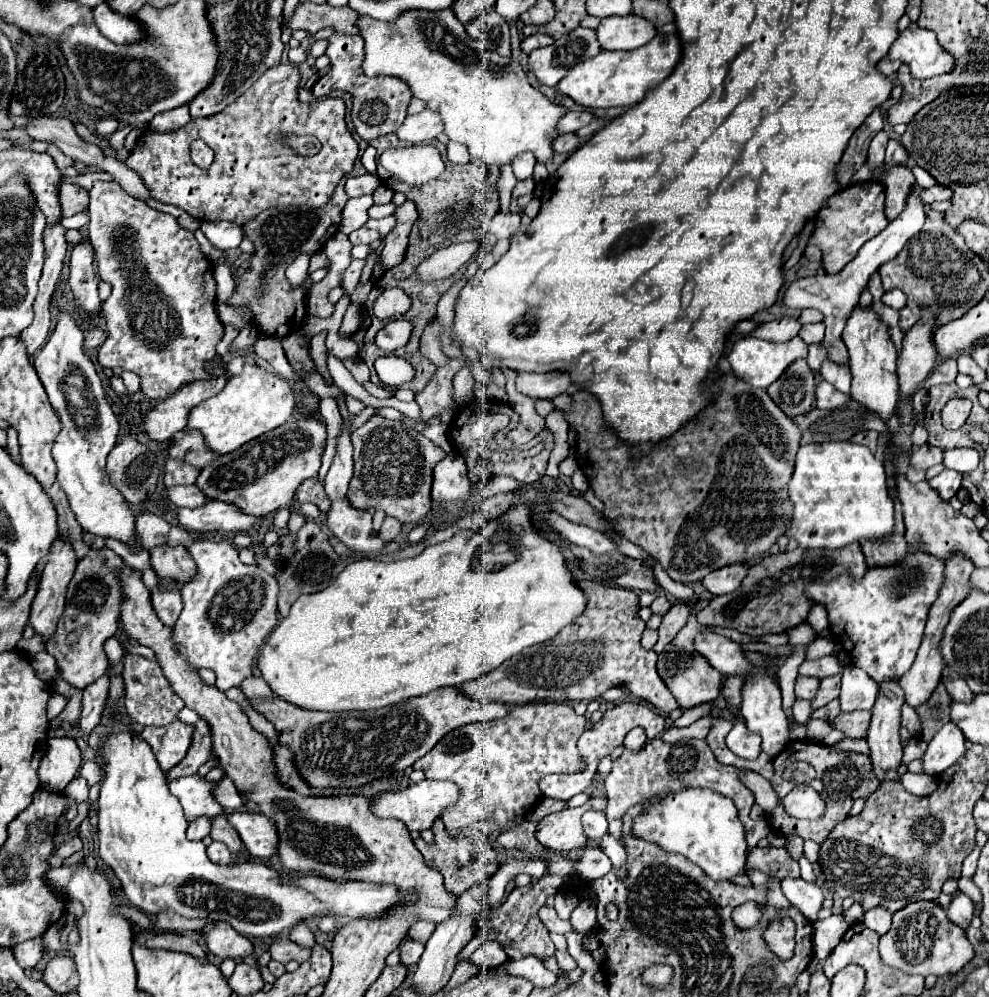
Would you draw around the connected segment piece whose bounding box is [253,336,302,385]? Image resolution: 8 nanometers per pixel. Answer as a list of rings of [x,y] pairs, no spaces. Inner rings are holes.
[[[273,336],[264,337],[254,344],[253,349],[259,358],[268,362],[283,378],[291,380],[297,385],[302,382],[291,367],[279,338]]]

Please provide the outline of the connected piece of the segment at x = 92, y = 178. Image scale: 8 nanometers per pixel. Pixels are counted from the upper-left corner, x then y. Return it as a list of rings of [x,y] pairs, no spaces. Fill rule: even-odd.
[[[87,172],[86,174],[80,174],[75,177],[61,177],[59,181],[59,186],[63,183],[74,183],[78,184],[80,187],[83,187],[85,190],[90,191],[93,187],[93,184],[97,180],[102,181],[112,181],[112,177],[105,172]]]

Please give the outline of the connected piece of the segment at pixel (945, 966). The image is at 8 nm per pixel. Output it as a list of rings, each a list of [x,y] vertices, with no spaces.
[[[917,901],[893,913],[891,929],[879,941],[879,953],[885,965],[907,975],[951,975],[973,959],[973,947],[959,925],[953,925],[937,901]]]

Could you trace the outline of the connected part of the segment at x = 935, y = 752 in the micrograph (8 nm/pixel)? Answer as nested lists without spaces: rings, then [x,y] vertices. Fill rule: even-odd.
[[[951,721],[941,727],[941,731],[931,739],[927,753],[923,755],[923,767],[927,775],[939,775],[951,765],[955,765],[965,755],[965,735]]]

